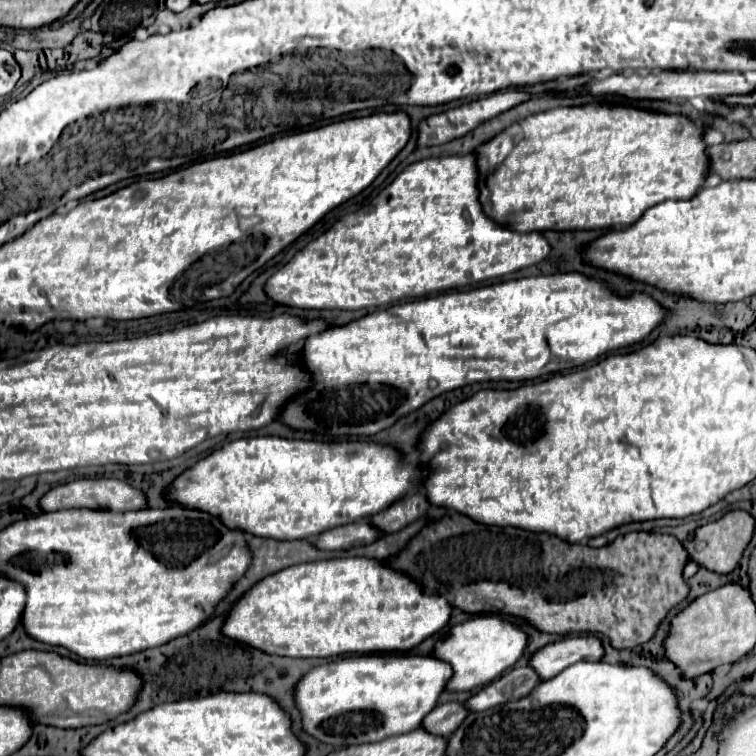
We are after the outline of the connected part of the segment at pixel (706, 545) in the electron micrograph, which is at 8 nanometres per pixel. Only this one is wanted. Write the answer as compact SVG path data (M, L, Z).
M734 509L734 511L728 511L724 517L720 517L718 521L698 527L694 531L694 539L684 541L682 545L688 551L688 559L698 563L700 567L714 573L732 573L742 557L742 551L752 539L752 531L754 531L754 519L746 511Z

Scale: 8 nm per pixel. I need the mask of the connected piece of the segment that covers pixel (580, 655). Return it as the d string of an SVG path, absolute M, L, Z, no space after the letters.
M594 635L584 637L566 637L554 643L548 643L546 647L538 649L530 661L528 667L532 667L540 681L556 677L566 667L578 663L578 661L600 661L604 655L602 643Z

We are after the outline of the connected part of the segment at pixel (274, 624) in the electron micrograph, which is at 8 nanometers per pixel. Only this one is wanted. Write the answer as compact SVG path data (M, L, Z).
M348 557L304 565L292 565L254 583L230 609L222 635L246 643L262 653L280 657L334 657L344 653L382 653L410 651L426 637L446 627L452 607L440 595L424 595L420 585L412 585L408 577L384 569L380 559Z

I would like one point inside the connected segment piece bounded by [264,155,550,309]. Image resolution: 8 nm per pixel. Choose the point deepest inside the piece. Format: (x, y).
(425, 232)

